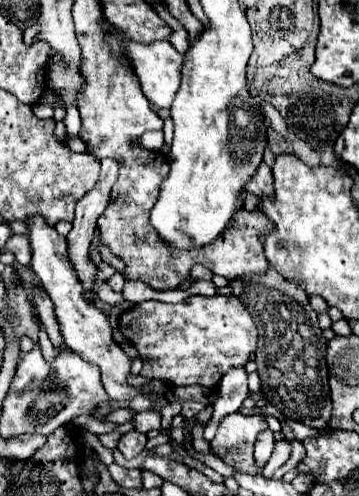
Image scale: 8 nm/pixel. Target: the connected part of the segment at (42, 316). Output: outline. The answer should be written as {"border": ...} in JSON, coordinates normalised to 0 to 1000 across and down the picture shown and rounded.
{"border":[[[111,583],[92,589],[92,605],[109,633],[109,643],[123,655],[134,679],[150,698],[164,698],[178,690],[159,645],[150,633],[150,615],[134,593]]]}

